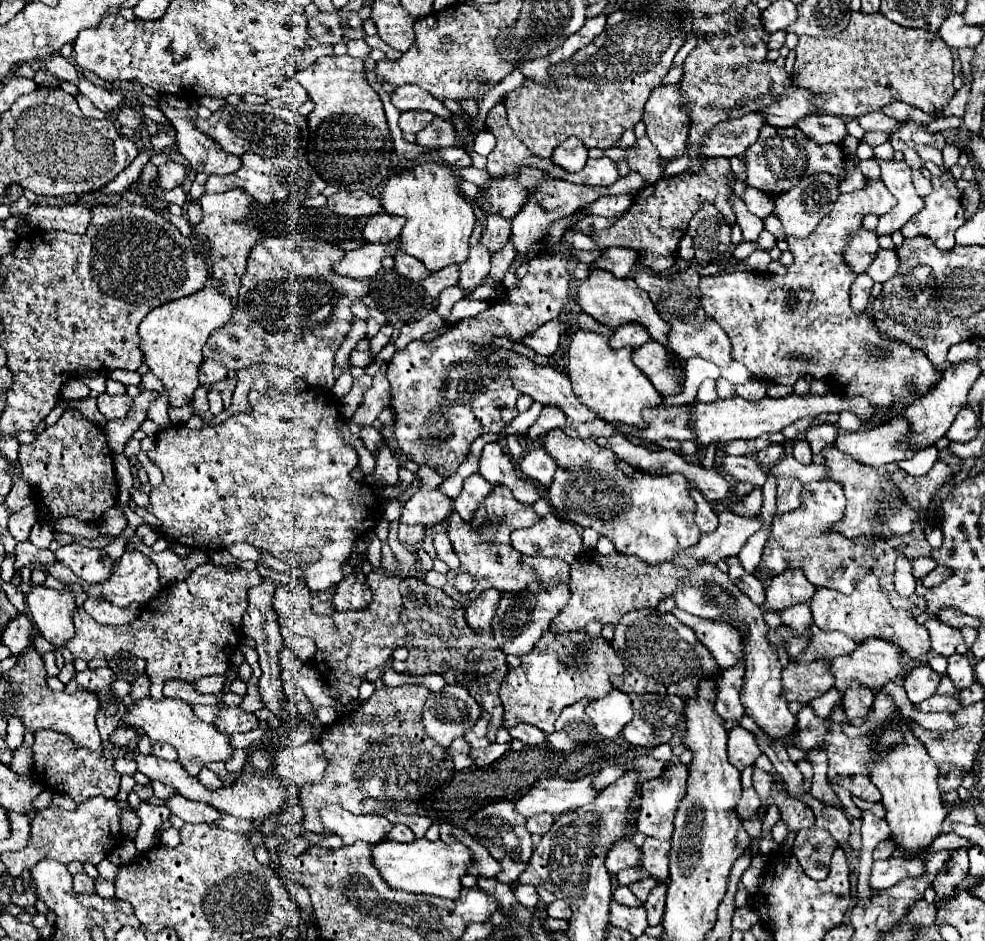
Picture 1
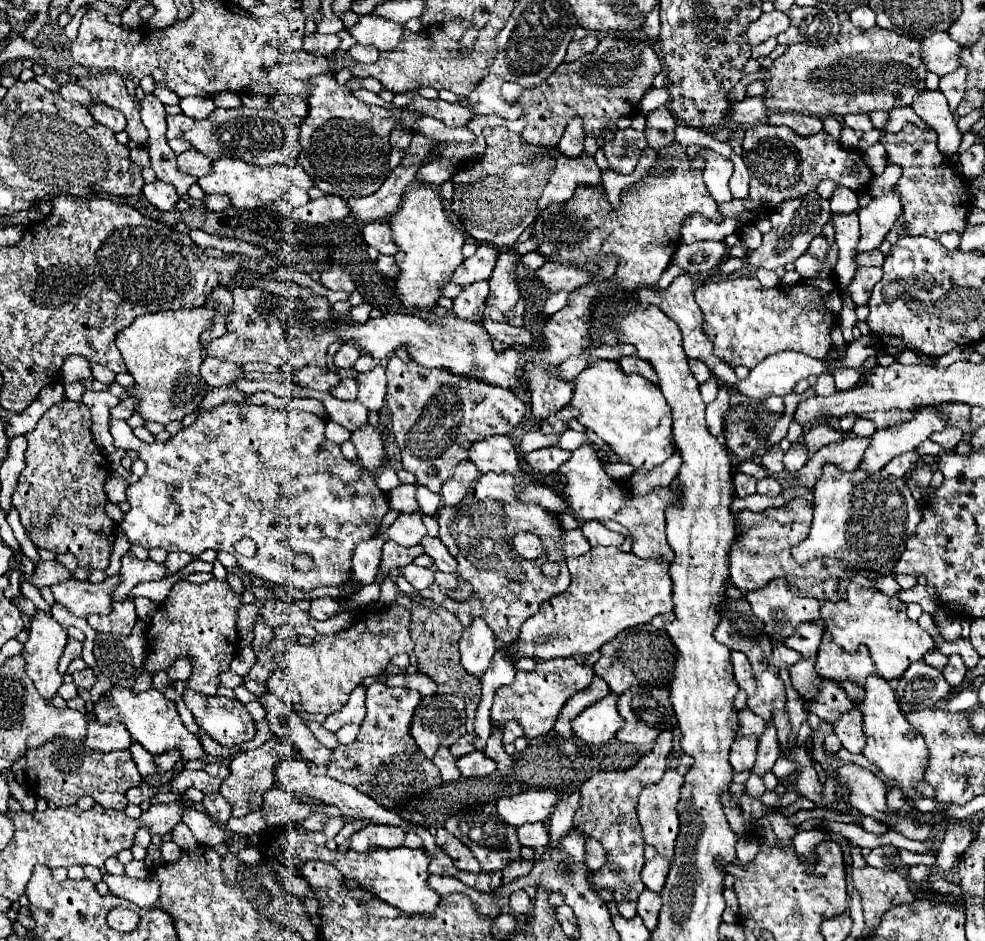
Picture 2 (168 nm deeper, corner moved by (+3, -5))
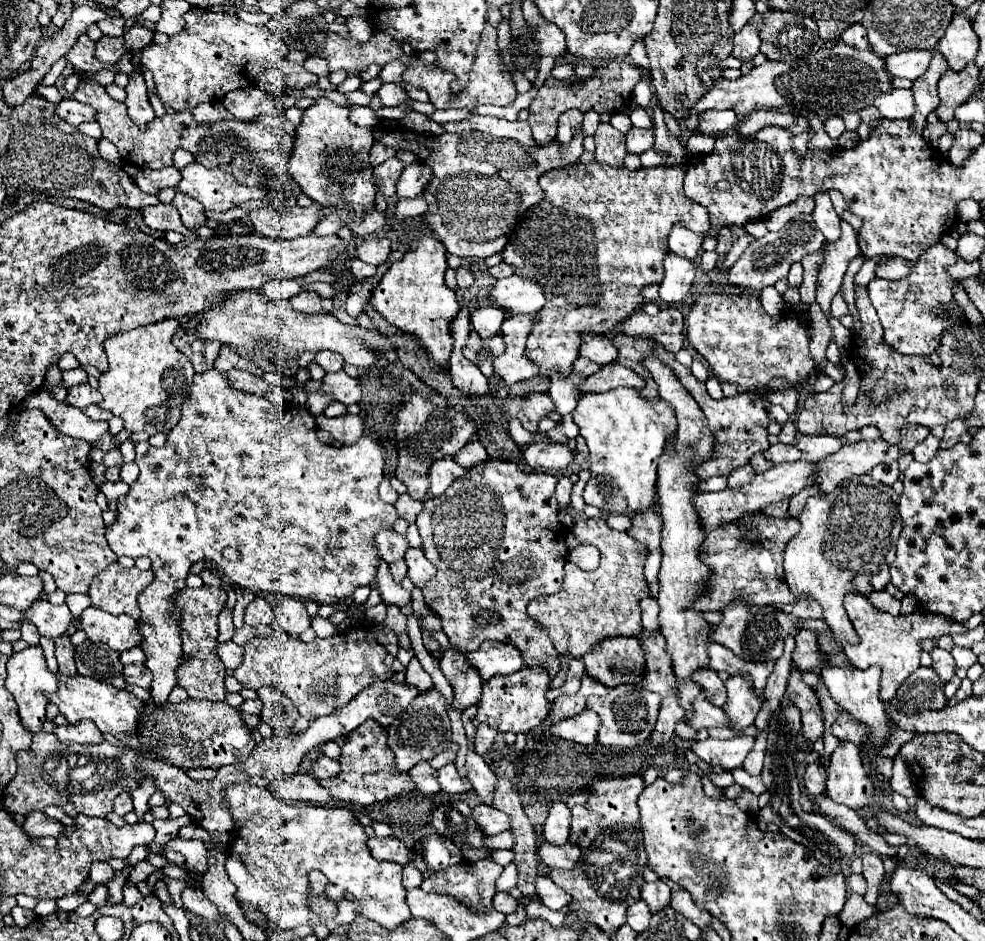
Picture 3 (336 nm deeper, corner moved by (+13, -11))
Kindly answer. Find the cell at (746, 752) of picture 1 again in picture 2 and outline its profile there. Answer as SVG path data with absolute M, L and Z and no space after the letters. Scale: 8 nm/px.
M739 736L733 740L729 762L733 772L743 772L751 770L755 764L755 754L757 754L757 736Z

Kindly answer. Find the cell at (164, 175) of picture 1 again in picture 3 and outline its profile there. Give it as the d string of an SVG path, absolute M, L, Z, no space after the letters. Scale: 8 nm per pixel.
M155 204L141 208L143 220L153 230L175 230L183 232L183 224L179 218L179 212L173 204Z

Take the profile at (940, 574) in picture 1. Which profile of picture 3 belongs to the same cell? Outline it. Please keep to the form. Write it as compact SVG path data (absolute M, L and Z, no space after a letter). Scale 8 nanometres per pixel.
M887 590L869 594L867 598L869 598L869 602L871 602L875 608L879 608L879 610L883 610L883 612L889 612L889 614L895 614L895 616L901 614L901 600L893 598Z

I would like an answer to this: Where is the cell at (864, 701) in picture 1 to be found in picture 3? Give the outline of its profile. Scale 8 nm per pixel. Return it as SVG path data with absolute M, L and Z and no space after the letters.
M841 740L829 760L827 796L853 810L861 810L873 802L875 788L869 772L863 768L859 746Z

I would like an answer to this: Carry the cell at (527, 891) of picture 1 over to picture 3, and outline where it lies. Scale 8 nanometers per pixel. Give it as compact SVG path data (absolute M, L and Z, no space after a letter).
M497 892L495 898L493 898L493 908L503 912L503 914L513 914L519 908L519 900L515 900L507 892Z

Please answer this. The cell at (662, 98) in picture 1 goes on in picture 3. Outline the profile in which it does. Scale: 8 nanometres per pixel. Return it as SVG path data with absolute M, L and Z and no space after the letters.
M631 128L627 132L627 152L643 154L645 150L653 148L653 144L655 144L653 128Z

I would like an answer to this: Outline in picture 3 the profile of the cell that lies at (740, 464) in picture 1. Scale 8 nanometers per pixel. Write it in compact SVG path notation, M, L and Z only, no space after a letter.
M781 500L781 502L775 502L771 506L765 506L763 512L767 512L769 516L779 516L779 518L787 518L787 508L789 508L789 500Z

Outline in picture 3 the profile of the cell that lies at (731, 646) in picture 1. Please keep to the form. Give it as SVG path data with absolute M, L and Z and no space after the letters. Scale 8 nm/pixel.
M731 676L725 680L727 704L723 706L733 730L743 730L755 722L757 712L761 710L755 688L747 682L745 676Z

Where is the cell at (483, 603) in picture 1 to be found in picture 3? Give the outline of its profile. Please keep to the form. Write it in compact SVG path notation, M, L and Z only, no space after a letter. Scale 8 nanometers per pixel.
M449 646L443 652L439 666L455 690L453 708L465 710L479 702L483 678L479 678L479 670L475 670L475 666L467 662L467 652L461 652L461 650L455 650L455 646Z

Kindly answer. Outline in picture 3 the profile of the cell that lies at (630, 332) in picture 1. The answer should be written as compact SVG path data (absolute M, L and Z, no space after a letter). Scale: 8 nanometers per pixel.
M585 336L581 344L581 356L605 366L605 364L615 362L617 348L611 344L607 336Z

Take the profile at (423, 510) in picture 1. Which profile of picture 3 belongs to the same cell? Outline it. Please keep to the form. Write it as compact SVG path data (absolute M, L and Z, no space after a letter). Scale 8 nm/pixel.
M381 530L375 536L375 546L381 554L381 560L385 562L397 562L405 556L405 550L409 548L409 542L405 534L397 534L395 530Z

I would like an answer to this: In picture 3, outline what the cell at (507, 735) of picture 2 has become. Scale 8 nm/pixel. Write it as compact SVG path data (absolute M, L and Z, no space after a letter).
M479 724L477 726L477 736L475 736L475 752L481 754L481 756L485 756L493 748L495 736L497 736L495 728L485 726L485 724Z

